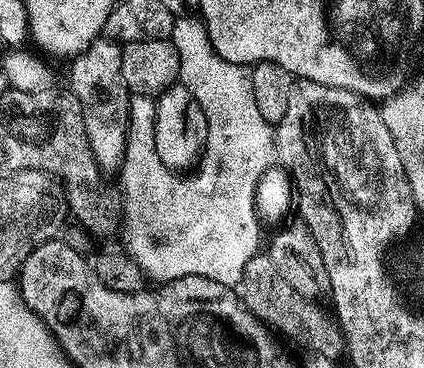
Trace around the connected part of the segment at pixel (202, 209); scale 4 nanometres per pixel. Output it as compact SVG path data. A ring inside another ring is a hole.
M185 16L182 21L182 33L183 29L183 48L192 49L186 53L186 73L187 76L189 73L192 77L200 77L198 96L208 120L208 138L204 141L202 160L196 169L196 177L191 182L174 181L168 172L164 172L158 183L158 195L152 201L130 199L126 228L130 243L126 246L126 252L140 264L149 278L153 277L156 265L148 259L148 255L164 253L164 282L186 275L216 277L220 265L224 265L225 278L233 276L232 278L238 279L244 273L246 263L250 263L255 253L261 252L262 249L262 221L257 214L256 185L262 179L263 173L277 160L276 135L273 126L269 125L266 119L262 119L262 111L258 111L258 99L254 99L251 72L243 64L227 61L222 53L217 53L216 46L208 37L208 27L199 16ZM148 213L158 221L151 223L152 219Z

